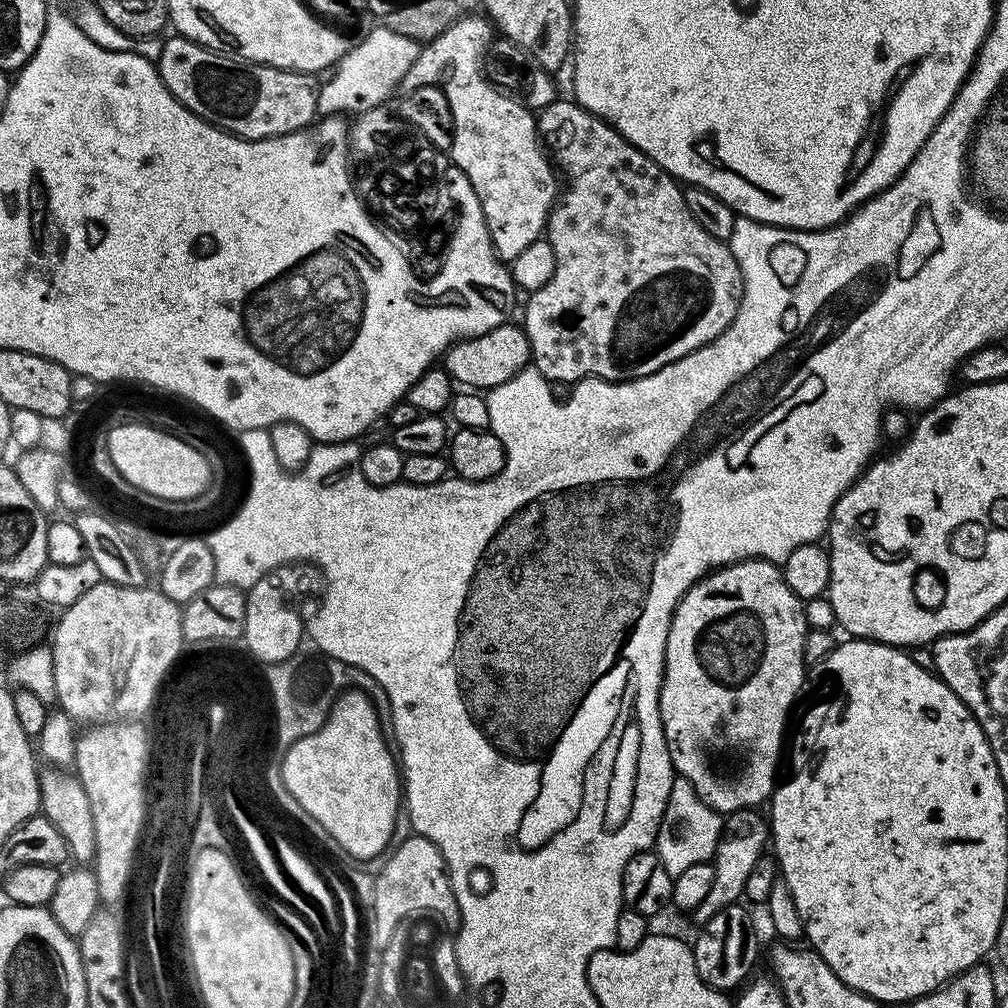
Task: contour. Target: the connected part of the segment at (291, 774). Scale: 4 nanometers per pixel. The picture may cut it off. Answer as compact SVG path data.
M348 704L348 712L344 712L340 720L331 720L327 716L321 728L324 730L324 740L316 740L316 733L312 733L312 740L302 738L304 748L300 748L300 743L296 741L283 753L284 761L278 768L278 775L302 809L321 824L330 838L334 838L337 847L346 850L353 861L369 860L388 848L396 825L396 813L402 808L402 776L398 771L397 757L384 741L386 732L381 727L378 712L375 716L364 716L360 708L352 708L352 704Z

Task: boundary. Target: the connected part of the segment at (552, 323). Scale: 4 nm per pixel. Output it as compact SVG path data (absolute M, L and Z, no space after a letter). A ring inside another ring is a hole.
M557 98L544 108L539 109L536 116L536 130L562 176L562 171L564 171L564 176L568 179L568 189L565 192L563 189L559 193L552 211L548 214L546 225L546 238L554 250L554 258L556 259L554 278L550 278L550 282L546 282L546 286L531 293L527 297L528 305L524 308L522 327L530 342L531 367L557 385L560 383L572 386L589 378L613 382L637 380L639 376L649 376L662 370L662 366L670 366L670 362L678 362L678 358L686 358L686 354L706 346L728 329L734 322L734 318L738 314L740 300L744 297L744 279L740 273L740 267L734 258L731 247L725 241L706 234L706 230L702 230L702 226L698 226L698 222L694 222L694 214L690 214L684 201L684 188L673 180L672 175L666 170L662 170L662 166L658 166L658 162L654 162L649 156L642 154L642 150L638 150L633 144L626 142L626 138L622 138L622 134L618 134L618 130L607 124L601 116L595 116L593 112L586 111L572 98L568 98L568 100Z

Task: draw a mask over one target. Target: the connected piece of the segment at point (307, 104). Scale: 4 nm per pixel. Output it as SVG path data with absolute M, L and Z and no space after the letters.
M172 34L160 46L162 82L195 116L243 140L265 140L306 128L318 116L318 80L311 72L291 72L269 64L251 64Z

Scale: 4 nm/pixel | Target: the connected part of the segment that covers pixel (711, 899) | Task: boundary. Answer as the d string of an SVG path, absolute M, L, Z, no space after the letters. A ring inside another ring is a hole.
M751 808L727 813L714 857L716 865L714 886L710 886L710 894L706 894L706 899L696 907L694 919L697 925L702 925L710 918L714 918L718 910L737 903L743 897L746 878L750 875L750 870L754 870L754 862L758 862L758 858L765 855L766 845L770 840L769 821L765 817L763 820L758 813L759 811Z

